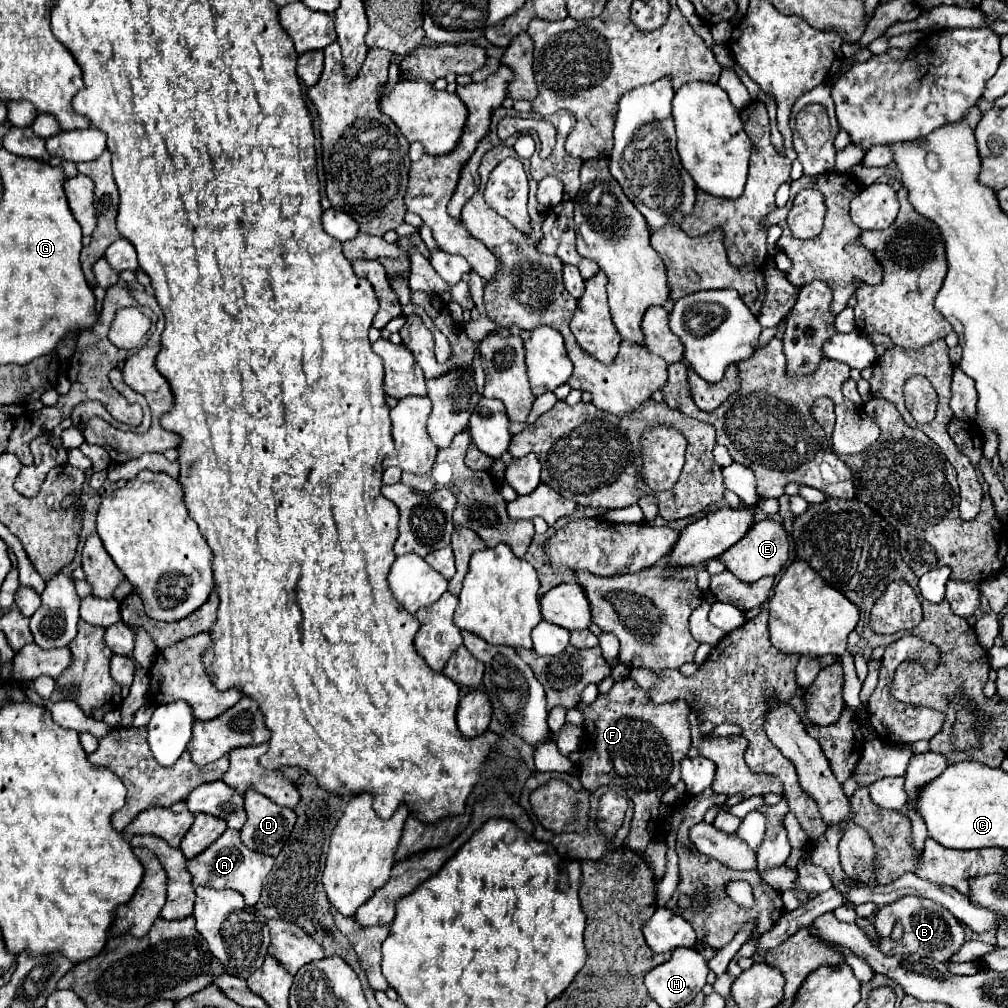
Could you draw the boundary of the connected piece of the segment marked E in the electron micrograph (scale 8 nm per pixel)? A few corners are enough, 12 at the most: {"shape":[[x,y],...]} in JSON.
{"shape":[[754,523],[720,559],[738,579],[776,577],[788,561],[782,523]]}

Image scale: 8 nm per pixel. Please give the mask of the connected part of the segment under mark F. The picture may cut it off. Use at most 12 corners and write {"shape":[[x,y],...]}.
{"shape":[[632,679],[584,713],[580,783],[634,803],[624,845],[656,835],[692,711]]}

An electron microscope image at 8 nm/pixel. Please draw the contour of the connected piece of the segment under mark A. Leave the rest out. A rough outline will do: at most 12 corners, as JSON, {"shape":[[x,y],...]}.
{"shape":[[226,829],[188,861],[198,885],[260,899],[274,857],[244,847]]}

